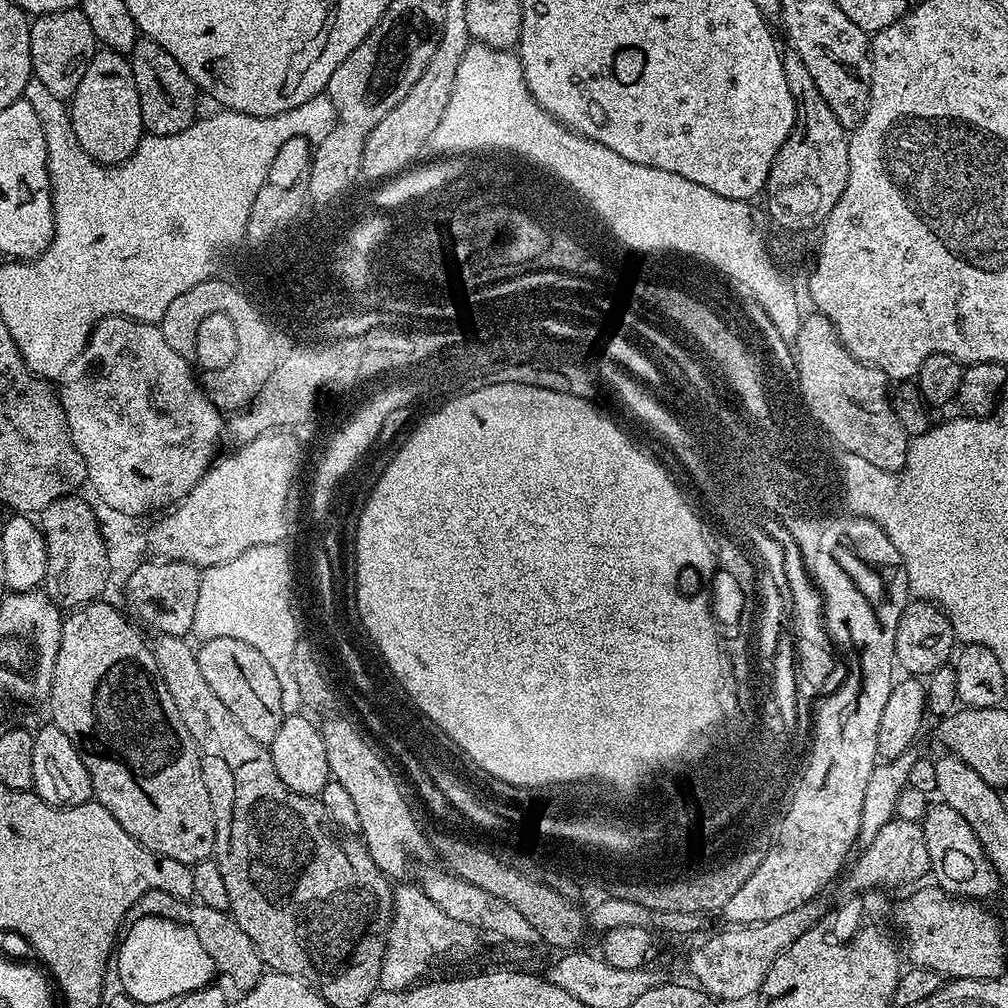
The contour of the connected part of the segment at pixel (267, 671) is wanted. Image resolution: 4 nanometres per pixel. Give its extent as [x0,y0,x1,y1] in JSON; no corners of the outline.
[196,638,286,745]

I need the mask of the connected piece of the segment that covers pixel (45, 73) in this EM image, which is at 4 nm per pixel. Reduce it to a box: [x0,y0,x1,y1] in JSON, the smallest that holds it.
[31,6,98,101]

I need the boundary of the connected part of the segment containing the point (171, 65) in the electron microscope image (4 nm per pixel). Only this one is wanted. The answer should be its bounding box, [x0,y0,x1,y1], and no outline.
[130,38,192,132]

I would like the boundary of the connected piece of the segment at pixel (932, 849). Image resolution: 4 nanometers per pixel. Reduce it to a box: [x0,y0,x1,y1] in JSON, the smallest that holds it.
[922,802,1001,902]

